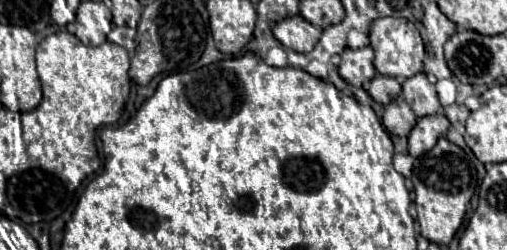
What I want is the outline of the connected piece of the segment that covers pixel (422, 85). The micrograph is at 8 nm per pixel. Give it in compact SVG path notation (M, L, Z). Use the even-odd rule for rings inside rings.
M417 73L411 79L405 79L405 83L403 83L403 97L413 107L417 117L435 115L441 109L435 85L429 83L425 73Z

